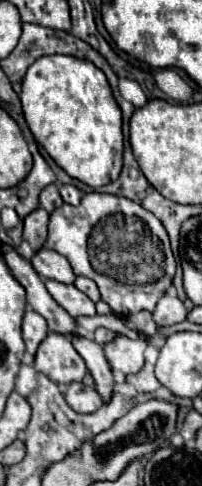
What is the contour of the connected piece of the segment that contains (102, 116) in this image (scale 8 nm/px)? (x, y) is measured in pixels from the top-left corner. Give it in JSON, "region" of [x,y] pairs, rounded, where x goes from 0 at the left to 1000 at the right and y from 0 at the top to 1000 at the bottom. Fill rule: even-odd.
{"region":[[[233,113],[193,117],[114,163],[114,187],[94,195],[114,216],[124,249],[183,286],[183,294],[252,319],[252,327],[351,364],[391,368],[441,385],[500,385],[559,377],[609,348],[609,270],[599,270],[599,224],[559,204],[530,158],[450,126],[371,121],[342,113]]]}

